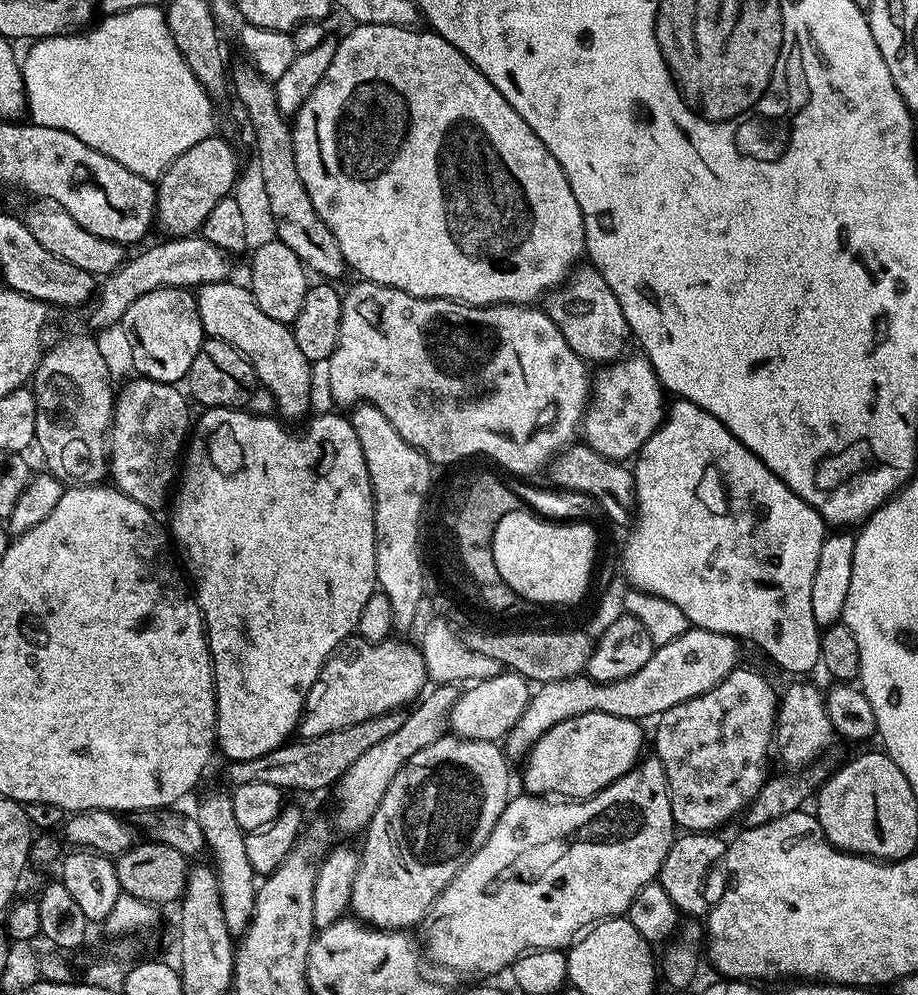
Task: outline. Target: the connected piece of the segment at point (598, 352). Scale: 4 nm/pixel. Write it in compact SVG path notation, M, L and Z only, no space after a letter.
M577 267L563 286L543 297L542 308L548 313L554 326L562 330L566 346L570 346L570 350L574 350L574 354L578 354L586 362L591 362L593 365L596 363L596 366L611 364L629 351L630 333L626 314L622 314L622 306L618 306L614 290L606 286L606 278L602 278L597 268Z

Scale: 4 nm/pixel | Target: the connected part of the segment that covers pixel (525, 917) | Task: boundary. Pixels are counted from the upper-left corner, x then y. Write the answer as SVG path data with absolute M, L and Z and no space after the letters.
M655 754L645 755L625 776L618 778L610 786L606 786L597 796L590 796L586 800L553 802L551 799L531 794L519 795L513 795L509 799L490 838L486 838L482 847L460 867L456 877L449 882L446 890L442 890L442 894L438 894L438 898L423 918L422 929L424 928L425 944L423 947L426 949L427 959L429 956L434 963L441 964L442 967L449 968L452 972L465 972L468 976L476 976L472 978L492 978L495 972L500 972L503 968L505 971L525 952L542 948L563 949L571 945L577 939L578 934L583 933L593 921L623 917L627 913L630 902L634 902L634 894L638 894L642 886L653 883L659 877L660 867L670 850L674 833L677 831L668 797L666 770Z

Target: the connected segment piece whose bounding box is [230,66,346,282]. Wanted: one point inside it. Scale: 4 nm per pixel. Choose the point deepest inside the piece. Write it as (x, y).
(298, 225)

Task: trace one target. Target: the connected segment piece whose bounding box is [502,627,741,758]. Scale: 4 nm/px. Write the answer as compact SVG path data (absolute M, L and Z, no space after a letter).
M689 627L678 638L659 645L653 651L650 662L642 666L633 676L625 680L601 682L587 674L574 678L566 678L558 682L541 684L528 697L528 709L518 718L515 726L508 731L502 741L502 747L509 757L527 757L528 752L558 722L569 720L582 714L601 712L614 714L618 718L644 722L647 716L659 717L660 713L670 710L670 706L678 706L678 702L686 702L690 698L698 698L698 694L706 694L718 682L722 682L736 667L740 656L741 645L737 637L725 636L710 628Z

